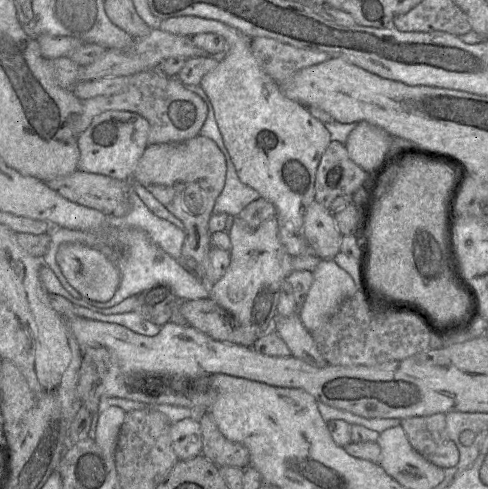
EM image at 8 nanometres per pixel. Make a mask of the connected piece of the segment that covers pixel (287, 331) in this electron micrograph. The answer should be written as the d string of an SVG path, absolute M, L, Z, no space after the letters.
M299 314L277 316L276 332L288 346L291 356L315 367L329 365L319 352L311 333L303 325Z

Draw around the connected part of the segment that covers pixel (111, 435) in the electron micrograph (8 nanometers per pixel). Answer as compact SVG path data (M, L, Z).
M110 406L99 413L95 442L107 457L113 457L116 449L120 428L126 412L118 406Z

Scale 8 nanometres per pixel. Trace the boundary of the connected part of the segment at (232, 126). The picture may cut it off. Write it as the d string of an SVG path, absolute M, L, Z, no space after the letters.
M177 16L177 17L163 19L160 25L160 29L169 33L182 35L182 36L188 36L188 37L192 37L200 33L215 33L222 36L226 40L228 44L228 48L225 51L223 58L219 60L219 63L215 69L213 69L212 71L210 71L209 73L205 74L202 77L200 85L211 101L211 104L214 110L215 120L217 122L225 147L227 148L229 152L229 155L234 164L236 173L240 181L252 187L253 189L255 189L261 195L261 197L269 200L271 203L274 204L277 211L276 218L279 221L281 226L294 227L295 229L302 231L304 213L307 207L313 201L315 201L314 185L315 185L317 167L319 165L319 162L323 153L325 152L326 148L332 141L331 134L325 127L325 124L321 122L320 120L318 120L317 118L315 118L314 116L312 116L306 106L287 98L283 94L283 92L280 89L279 84L262 69L262 67L256 60L255 56L253 55L251 46L250 46L251 38L247 36L246 34L242 33L241 31L239 31L238 29L232 26L229 26L227 24L224 24L223 22L220 22L218 20L206 19L206 18L197 17L197 16Z

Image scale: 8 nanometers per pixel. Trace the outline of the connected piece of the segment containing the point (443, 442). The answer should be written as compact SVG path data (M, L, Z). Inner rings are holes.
M445 413L401 419L400 426L413 449L429 462L443 469L458 464L459 451L448 437Z

